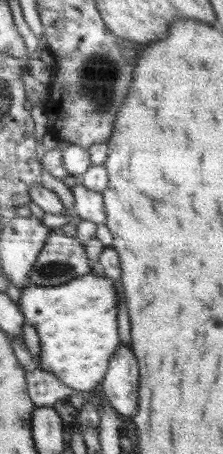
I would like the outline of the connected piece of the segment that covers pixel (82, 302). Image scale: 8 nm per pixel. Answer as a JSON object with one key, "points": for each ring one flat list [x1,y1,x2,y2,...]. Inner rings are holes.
{"points":[[89,273,76,277,63,285,41,287,30,284,21,290,18,307,21,307,24,321,35,326,41,346,38,367,43,371,52,373,61,383,77,391,92,391,107,373,108,361,121,343,116,308,121,298,117,296,114,282,106,276,99,277]]}

